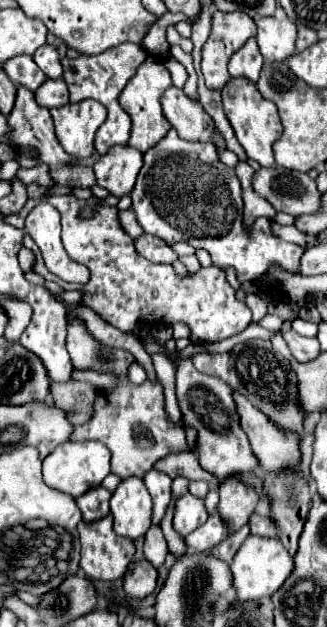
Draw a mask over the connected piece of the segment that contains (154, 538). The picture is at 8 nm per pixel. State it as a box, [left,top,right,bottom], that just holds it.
[144,528,168,568]

